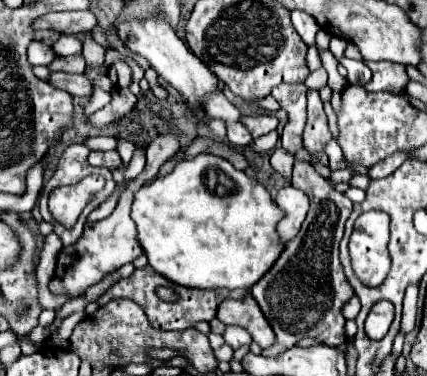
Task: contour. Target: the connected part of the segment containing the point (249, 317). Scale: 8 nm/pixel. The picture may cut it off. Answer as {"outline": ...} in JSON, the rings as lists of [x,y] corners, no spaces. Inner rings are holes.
{"outline":[[[247,296],[245,300],[225,300],[219,306],[217,318],[225,326],[235,324],[235,326],[245,328],[253,336],[253,342],[257,342],[261,348],[269,348],[275,342],[273,328],[269,326],[267,318],[263,316],[253,296]]]}

